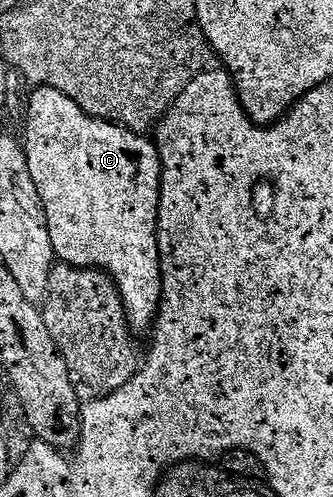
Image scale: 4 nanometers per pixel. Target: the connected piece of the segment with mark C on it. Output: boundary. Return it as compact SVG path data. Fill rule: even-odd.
M36 88L33 91L33 96L28 100L28 117L24 120L24 136L22 135L22 143L24 146L24 153L26 154L26 162L30 168L30 178L34 180L34 186L38 192L38 198L40 204L44 208L44 221L48 227L48 234L50 236L50 242L52 243L52 255L61 264L69 264L75 268L93 268L97 272L105 272L106 275L112 278L112 281L116 284L116 289L120 291L120 301L124 304L124 316L128 319L129 325L136 326L136 324L148 324L151 325L155 321L159 310L160 302L162 299L162 285L160 283L160 247L156 245L156 207L160 205L160 155L156 152L155 143L147 135L132 132L129 128L122 128L118 124L111 124L109 120L99 120L93 116L86 115L80 107L70 98L66 98L66 94L62 94L58 90L53 88Z

